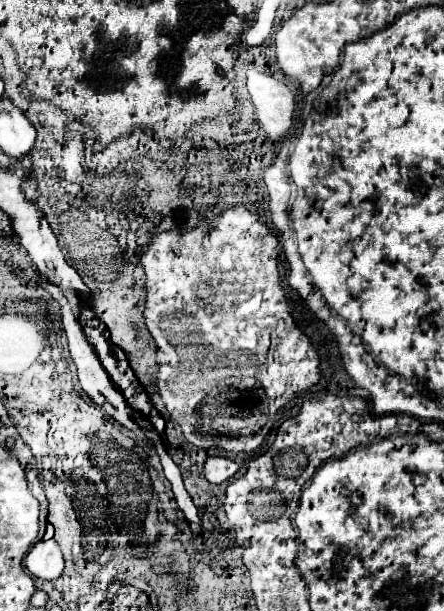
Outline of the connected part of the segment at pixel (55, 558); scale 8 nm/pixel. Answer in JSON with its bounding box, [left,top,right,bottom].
[26,539,64,581]

